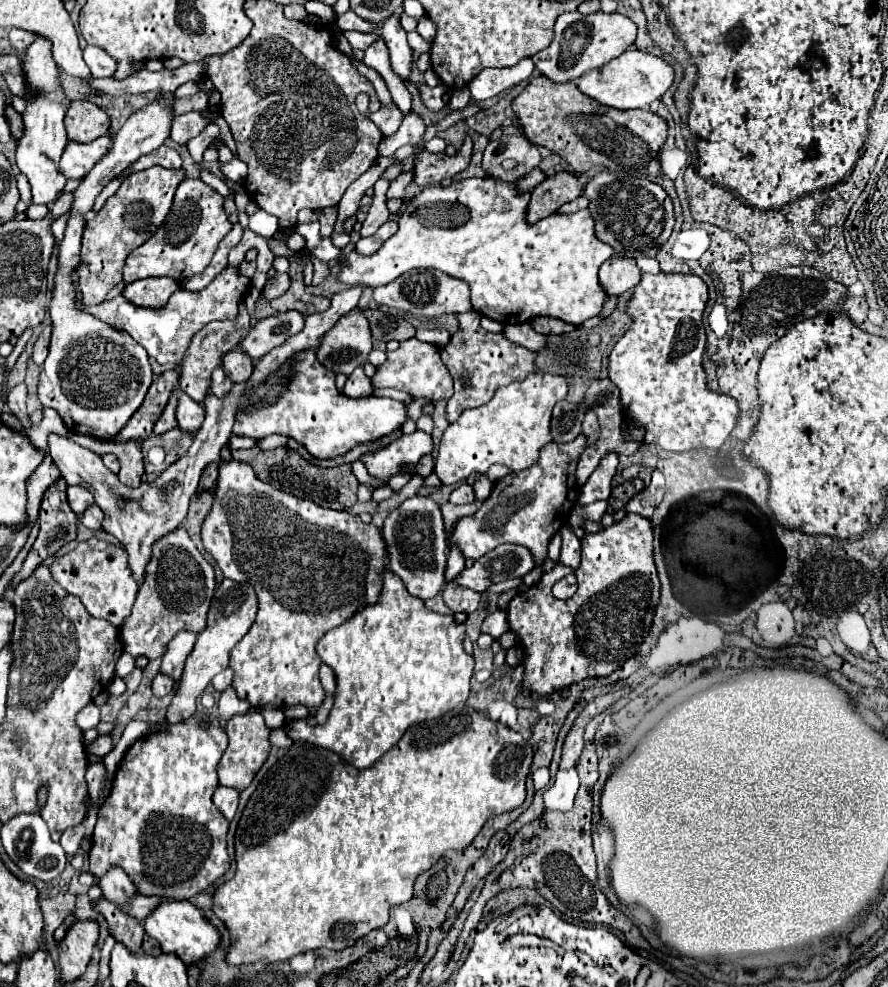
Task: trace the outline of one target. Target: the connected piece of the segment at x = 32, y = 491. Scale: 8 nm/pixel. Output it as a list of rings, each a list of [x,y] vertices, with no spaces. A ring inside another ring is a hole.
[[[46,453],[44,461],[36,467],[36,471],[28,479],[28,505],[26,505],[26,513],[30,515],[30,525],[32,527],[34,527],[36,519],[38,519],[40,503],[42,503],[42,495],[44,495],[46,487],[56,483],[58,479],[60,479],[60,471],[58,471],[58,467],[54,467],[54,461],[50,459],[50,453]]]

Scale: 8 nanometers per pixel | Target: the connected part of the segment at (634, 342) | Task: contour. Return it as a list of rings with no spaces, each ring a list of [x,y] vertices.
[[[642,273],[638,287],[634,287],[632,299],[626,303],[632,325],[610,353],[608,377],[620,389],[626,415],[638,427],[646,429],[644,443],[656,443],[666,451],[688,451],[696,447],[716,449],[728,439],[738,421],[738,403],[732,397],[710,391],[706,385],[706,373],[702,369],[702,353],[706,345],[702,313],[706,301],[706,283],[696,275]]]

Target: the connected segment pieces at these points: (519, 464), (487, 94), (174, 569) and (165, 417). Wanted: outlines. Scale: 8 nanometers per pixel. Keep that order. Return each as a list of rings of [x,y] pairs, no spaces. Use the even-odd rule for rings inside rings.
[[[534,373],[524,381],[500,387],[486,405],[462,413],[458,421],[449,424],[439,445],[434,473],[444,485],[452,485],[466,481],[474,471],[486,473],[494,463],[510,471],[522,471],[534,465],[540,449],[552,441],[552,407],[564,399],[566,393],[566,379],[550,373]]]
[[[524,59],[518,65],[506,67],[506,69],[488,67],[470,81],[468,89],[476,101],[484,101],[484,99],[496,97],[498,93],[502,93],[502,91],[518,85],[520,81],[528,79],[532,75],[532,69],[534,69],[532,59]]]
[[[178,527],[178,531],[170,531],[170,535],[158,539],[158,543],[154,543],[152,559],[146,565],[146,575],[132,613],[120,629],[124,651],[134,657],[144,655],[148,659],[158,659],[164,655],[166,645],[178,631],[200,633],[206,627],[206,613],[214,597],[214,589],[214,569],[196,549],[184,527]]]
[[[178,389],[170,395],[170,401],[168,401],[166,409],[162,411],[162,415],[158,417],[158,421],[156,421],[156,425],[154,425],[154,435],[162,435],[164,431],[170,431],[172,427],[176,427],[176,425],[178,425],[178,421],[176,421],[178,395],[180,395],[180,391],[178,391]]]

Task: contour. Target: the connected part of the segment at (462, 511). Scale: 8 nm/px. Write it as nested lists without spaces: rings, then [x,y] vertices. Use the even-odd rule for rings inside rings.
[[[474,501],[474,503],[468,503],[468,505],[452,505],[452,503],[444,503],[440,509],[442,509],[442,515],[444,515],[444,525],[446,525],[446,531],[452,533],[454,531],[454,521],[458,521],[460,517],[468,517],[468,515],[474,515],[478,509],[480,509],[480,501]]]

